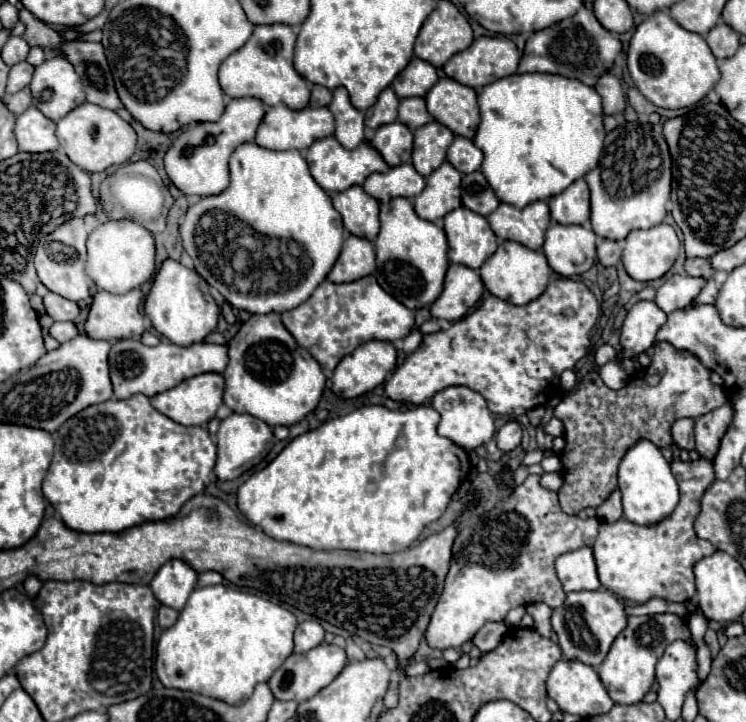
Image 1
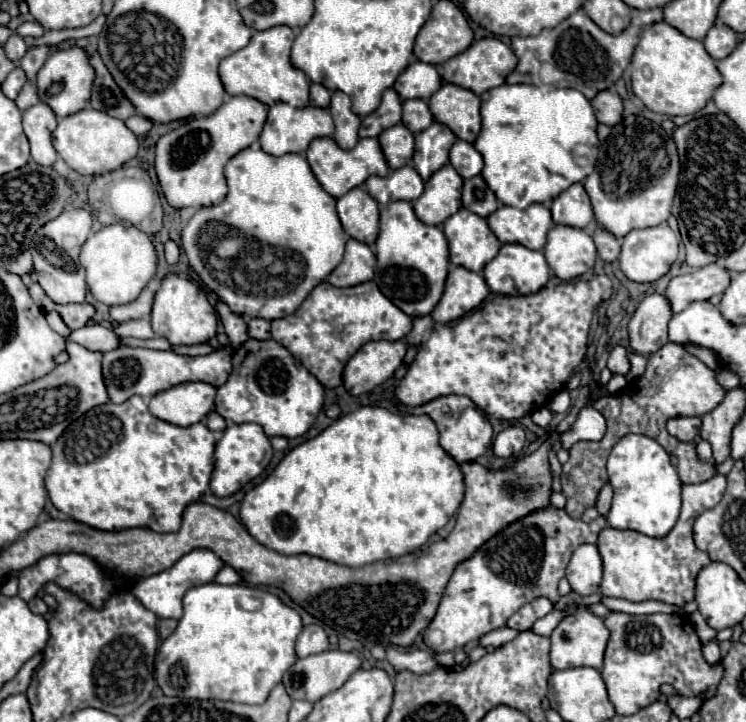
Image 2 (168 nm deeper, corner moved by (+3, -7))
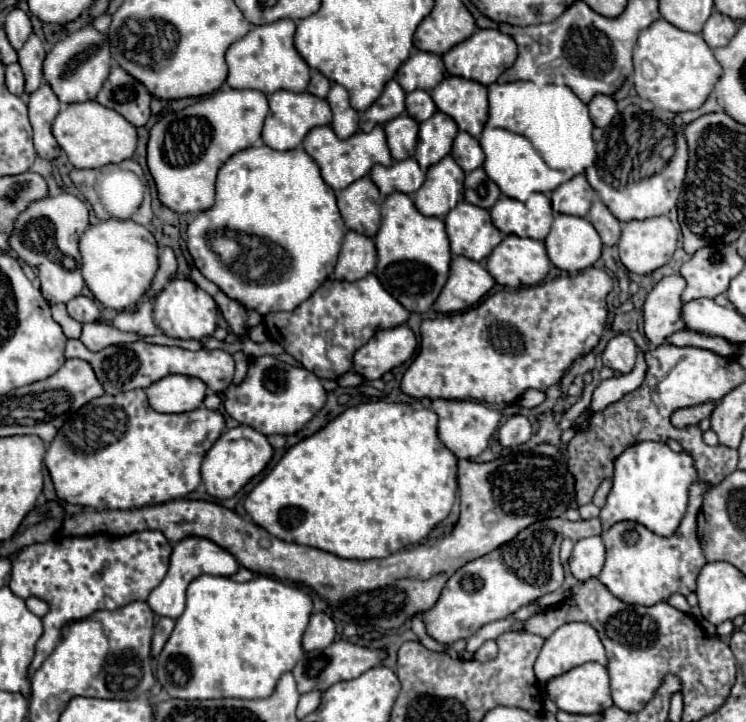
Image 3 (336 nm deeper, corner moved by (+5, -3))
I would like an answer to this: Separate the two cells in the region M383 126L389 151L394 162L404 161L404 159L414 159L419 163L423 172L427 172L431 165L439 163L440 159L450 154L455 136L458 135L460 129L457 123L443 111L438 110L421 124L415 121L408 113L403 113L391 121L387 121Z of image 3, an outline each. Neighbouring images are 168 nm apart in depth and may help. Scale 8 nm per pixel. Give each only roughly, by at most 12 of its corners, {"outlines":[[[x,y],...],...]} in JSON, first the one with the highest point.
{"outlines":[[[441,110],[419,124],[414,159],[423,172],[450,154],[457,123]],[[403,113],[382,125],[394,162],[414,157],[419,124]]]}

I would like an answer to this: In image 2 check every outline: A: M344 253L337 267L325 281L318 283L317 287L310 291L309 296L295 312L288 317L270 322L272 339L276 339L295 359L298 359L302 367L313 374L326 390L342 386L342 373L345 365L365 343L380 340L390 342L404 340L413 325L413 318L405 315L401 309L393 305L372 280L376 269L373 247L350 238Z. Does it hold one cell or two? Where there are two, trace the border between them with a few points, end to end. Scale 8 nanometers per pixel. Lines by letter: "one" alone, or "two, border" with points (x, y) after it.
A: two, border (325, 280), (340, 287), (352, 286), (366, 280), (372, 280)

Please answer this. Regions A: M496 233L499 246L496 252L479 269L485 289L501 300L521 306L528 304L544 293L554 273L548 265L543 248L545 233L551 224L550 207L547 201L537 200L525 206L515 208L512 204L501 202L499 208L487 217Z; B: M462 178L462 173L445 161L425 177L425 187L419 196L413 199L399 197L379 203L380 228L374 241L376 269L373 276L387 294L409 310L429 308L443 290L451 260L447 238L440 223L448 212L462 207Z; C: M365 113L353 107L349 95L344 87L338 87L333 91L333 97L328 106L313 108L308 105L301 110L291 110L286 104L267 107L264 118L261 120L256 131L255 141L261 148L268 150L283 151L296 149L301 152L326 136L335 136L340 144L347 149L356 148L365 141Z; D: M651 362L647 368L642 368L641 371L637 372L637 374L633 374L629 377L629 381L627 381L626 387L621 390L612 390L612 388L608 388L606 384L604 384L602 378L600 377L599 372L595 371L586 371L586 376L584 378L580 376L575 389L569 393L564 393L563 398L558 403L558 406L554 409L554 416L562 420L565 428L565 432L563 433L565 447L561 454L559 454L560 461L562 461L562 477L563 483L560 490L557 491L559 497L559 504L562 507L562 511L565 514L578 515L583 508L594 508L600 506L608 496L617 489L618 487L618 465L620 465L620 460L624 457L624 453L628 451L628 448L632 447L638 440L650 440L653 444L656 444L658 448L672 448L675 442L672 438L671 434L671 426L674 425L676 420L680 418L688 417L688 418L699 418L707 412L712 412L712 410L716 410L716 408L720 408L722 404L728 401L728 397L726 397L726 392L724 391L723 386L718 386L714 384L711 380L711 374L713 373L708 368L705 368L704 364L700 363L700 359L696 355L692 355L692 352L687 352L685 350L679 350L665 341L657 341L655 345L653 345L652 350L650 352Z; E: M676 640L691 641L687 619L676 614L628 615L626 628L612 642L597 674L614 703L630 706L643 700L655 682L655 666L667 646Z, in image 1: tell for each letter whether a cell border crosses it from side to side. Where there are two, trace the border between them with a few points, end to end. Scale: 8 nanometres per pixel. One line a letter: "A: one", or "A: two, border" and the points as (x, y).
A: two, border (499, 243), (509, 239), (540, 250)
B: two, border (411, 199), (413, 210), (418, 215), (439, 224)
C: two, border (327, 106), (334, 121), (333, 134)
D: one
E: one

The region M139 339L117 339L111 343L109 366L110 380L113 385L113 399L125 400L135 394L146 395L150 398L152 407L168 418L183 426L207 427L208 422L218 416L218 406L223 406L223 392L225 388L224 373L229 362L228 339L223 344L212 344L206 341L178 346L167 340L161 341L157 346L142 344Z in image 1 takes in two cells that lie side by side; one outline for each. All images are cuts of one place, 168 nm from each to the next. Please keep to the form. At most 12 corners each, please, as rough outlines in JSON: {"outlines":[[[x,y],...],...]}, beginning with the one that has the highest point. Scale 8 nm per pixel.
{"outlines":[[[228,339],[111,343],[113,399],[152,398],[224,373]],[[204,373],[150,398],[183,426],[207,427],[223,406],[224,377]]]}

